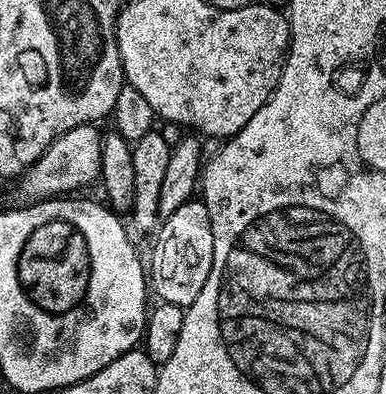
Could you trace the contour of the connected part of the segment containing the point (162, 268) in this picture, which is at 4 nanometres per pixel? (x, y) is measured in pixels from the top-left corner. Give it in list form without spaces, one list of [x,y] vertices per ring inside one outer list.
[[[191,200],[180,204],[172,216],[168,216],[159,225],[153,239],[154,253],[152,274],[148,279],[153,293],[161,301],[171,302],[180,307],[191,306],[200,296],[200,288],[204,288],[204,280],[208,280],[208,272],[212,272],[212,224],[208,216],[208,208],[201,200]]]

